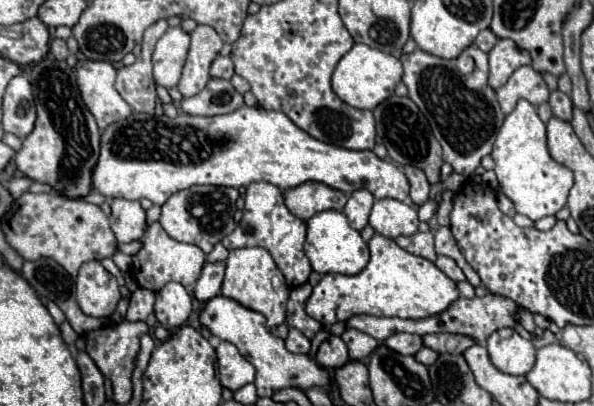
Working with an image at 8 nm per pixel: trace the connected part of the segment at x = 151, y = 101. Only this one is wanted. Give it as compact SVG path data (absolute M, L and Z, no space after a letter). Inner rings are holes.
M158 20L144 32L142 54L132 66L118 70L116 90L130 104L134 112L154 114L156 110L156 84L152 78L152 54L160 36L166 32L166 20Z

